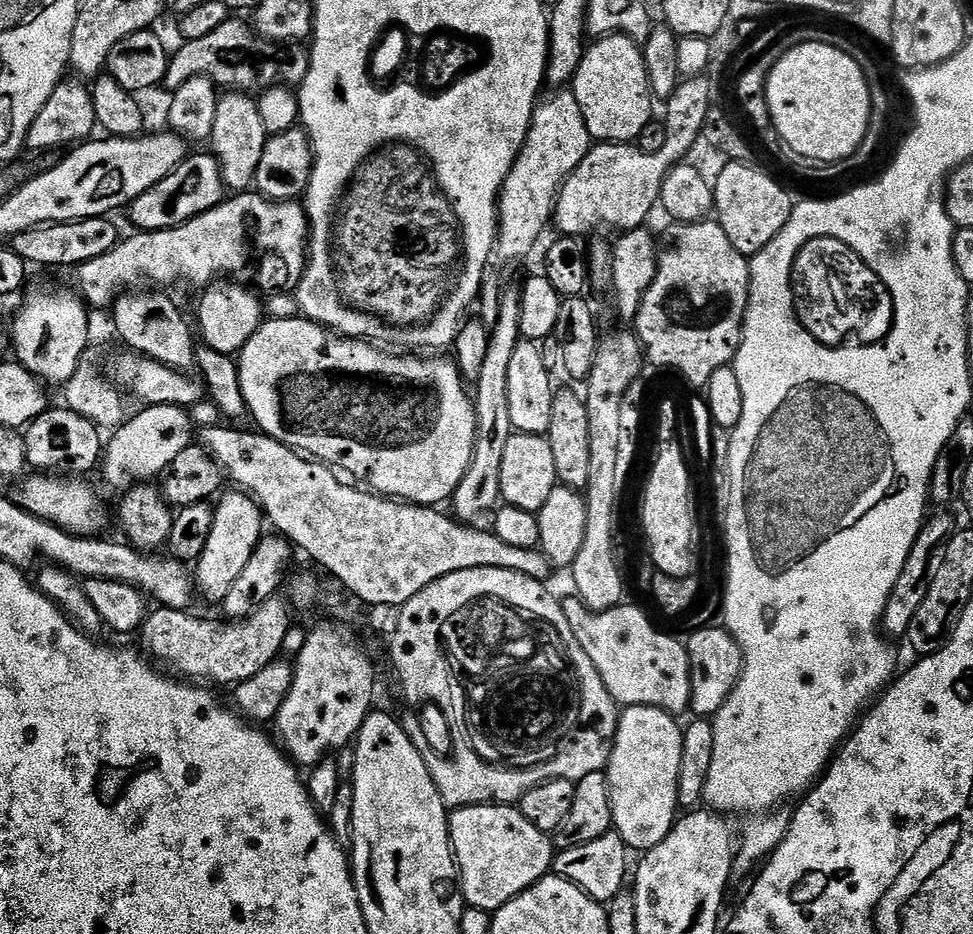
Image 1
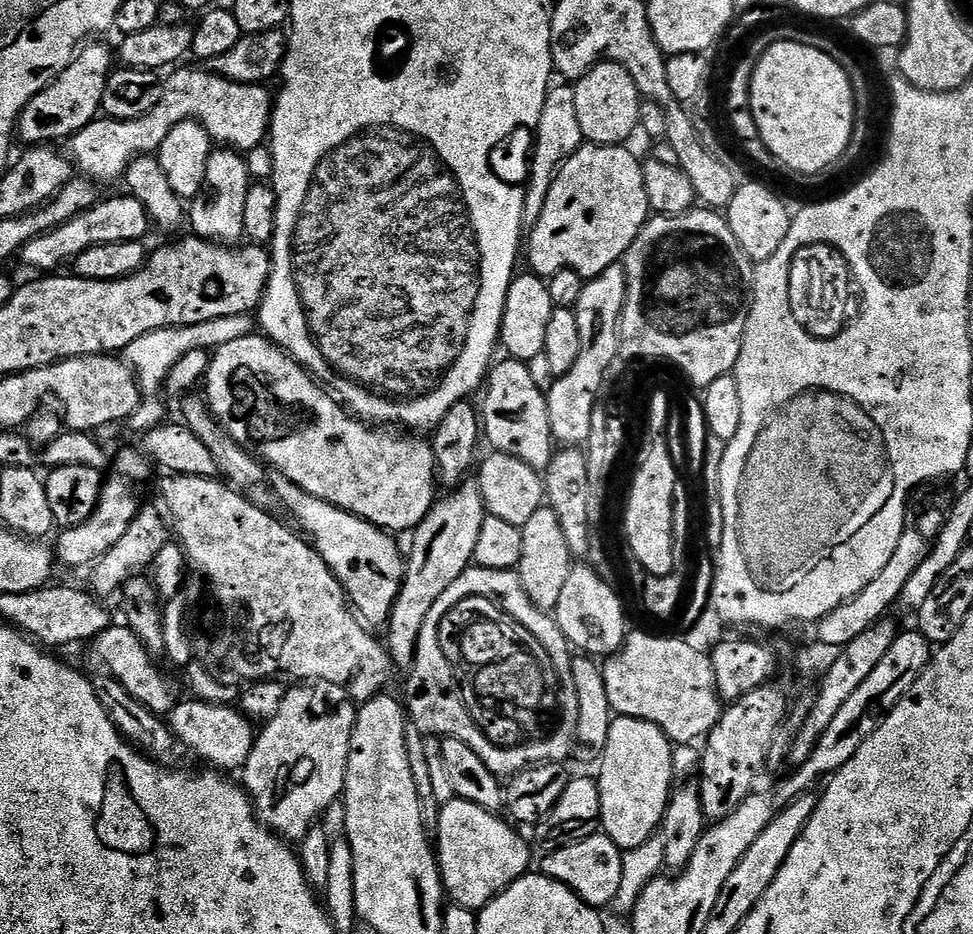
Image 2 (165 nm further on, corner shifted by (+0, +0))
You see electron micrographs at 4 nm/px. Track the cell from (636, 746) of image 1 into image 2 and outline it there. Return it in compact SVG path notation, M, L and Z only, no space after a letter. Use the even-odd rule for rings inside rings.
M616 716L613 719L608 741L602 751L604 761L600 764L600 776L598 775L602 798L600 822L603 835L610 837L621 850L640 847L657 835L674 791L672 748L674 749L673 741L669 740L668 735L656 724L633 716Z

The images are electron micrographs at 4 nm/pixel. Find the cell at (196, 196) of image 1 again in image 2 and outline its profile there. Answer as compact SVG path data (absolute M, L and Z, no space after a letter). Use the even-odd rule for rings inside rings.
M125 194L125 196L116 196L113 200L103 200L93 204L85 212L70 218L65 224L59 224L57 228L51 228L41 236L35 236L22 249L25 262L32 268L41 268L41 273L52 274L59 269L56 268L59 264L64 264L67 260L68 263L75 261L76 256L85 252L90 246L145 239L148 226L150 228L150 219L146 206L138 197Z

